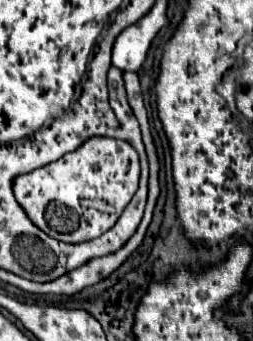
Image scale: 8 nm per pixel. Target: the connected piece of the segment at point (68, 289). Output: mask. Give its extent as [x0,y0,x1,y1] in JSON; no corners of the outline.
[45,200,155,294]

